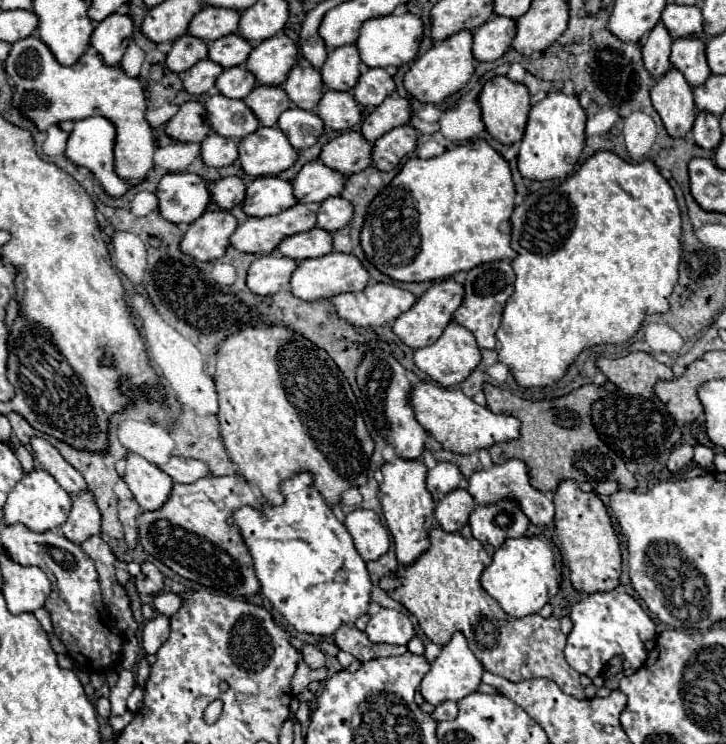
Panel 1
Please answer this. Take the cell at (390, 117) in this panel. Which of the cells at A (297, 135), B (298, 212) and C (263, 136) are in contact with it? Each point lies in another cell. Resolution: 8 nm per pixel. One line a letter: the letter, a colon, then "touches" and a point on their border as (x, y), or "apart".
A: apart
B: apart
C: apart

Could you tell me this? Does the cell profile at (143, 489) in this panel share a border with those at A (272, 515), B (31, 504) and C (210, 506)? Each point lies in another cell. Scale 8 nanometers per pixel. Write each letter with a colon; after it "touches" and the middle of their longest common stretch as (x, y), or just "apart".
A: apart
B: apart
C: touches (163, 503)

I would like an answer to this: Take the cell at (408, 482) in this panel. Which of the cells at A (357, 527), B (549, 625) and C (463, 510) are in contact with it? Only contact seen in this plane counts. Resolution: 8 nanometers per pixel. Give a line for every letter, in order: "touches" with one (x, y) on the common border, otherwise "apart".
A: touches (387, 529)
B: touches (425, 551)
C: touches (433, 514)

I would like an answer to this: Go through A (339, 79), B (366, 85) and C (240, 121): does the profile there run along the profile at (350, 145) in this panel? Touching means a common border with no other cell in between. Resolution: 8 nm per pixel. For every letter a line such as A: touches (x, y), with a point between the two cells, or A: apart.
A: apart
B: apart
C: apart

